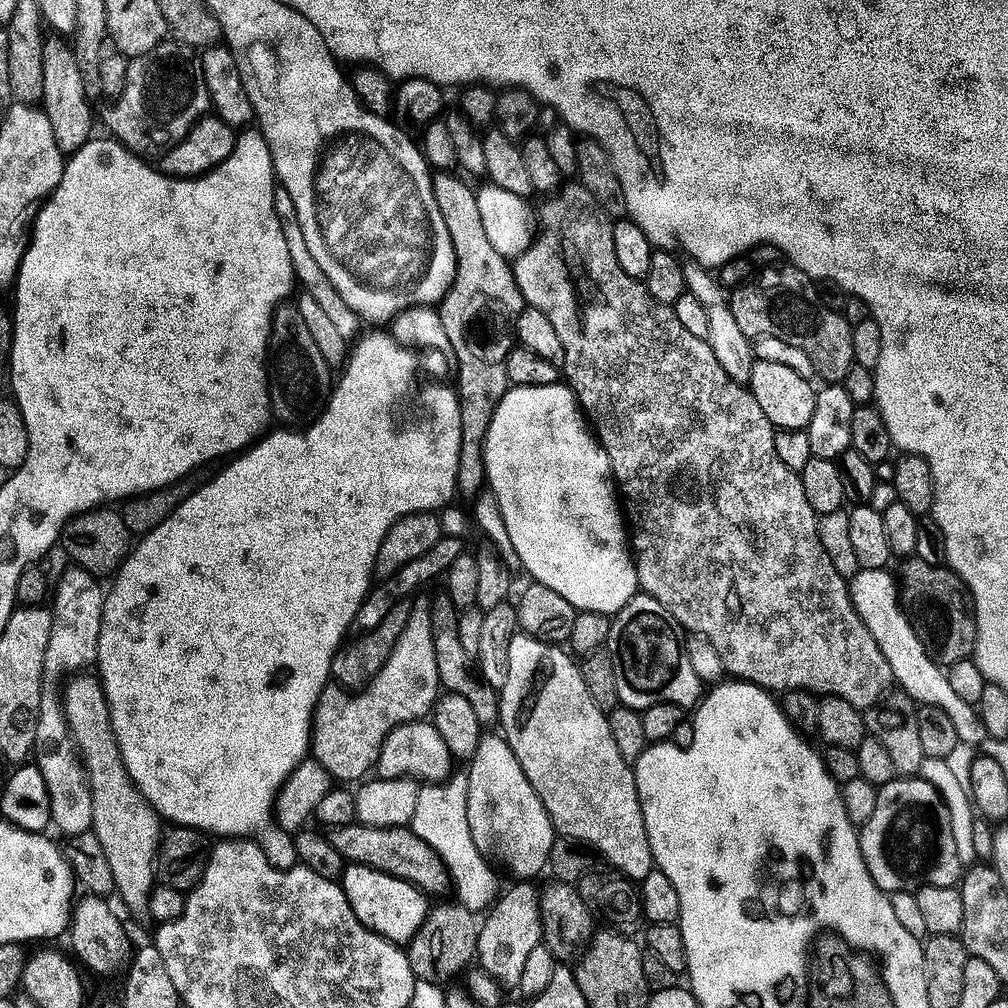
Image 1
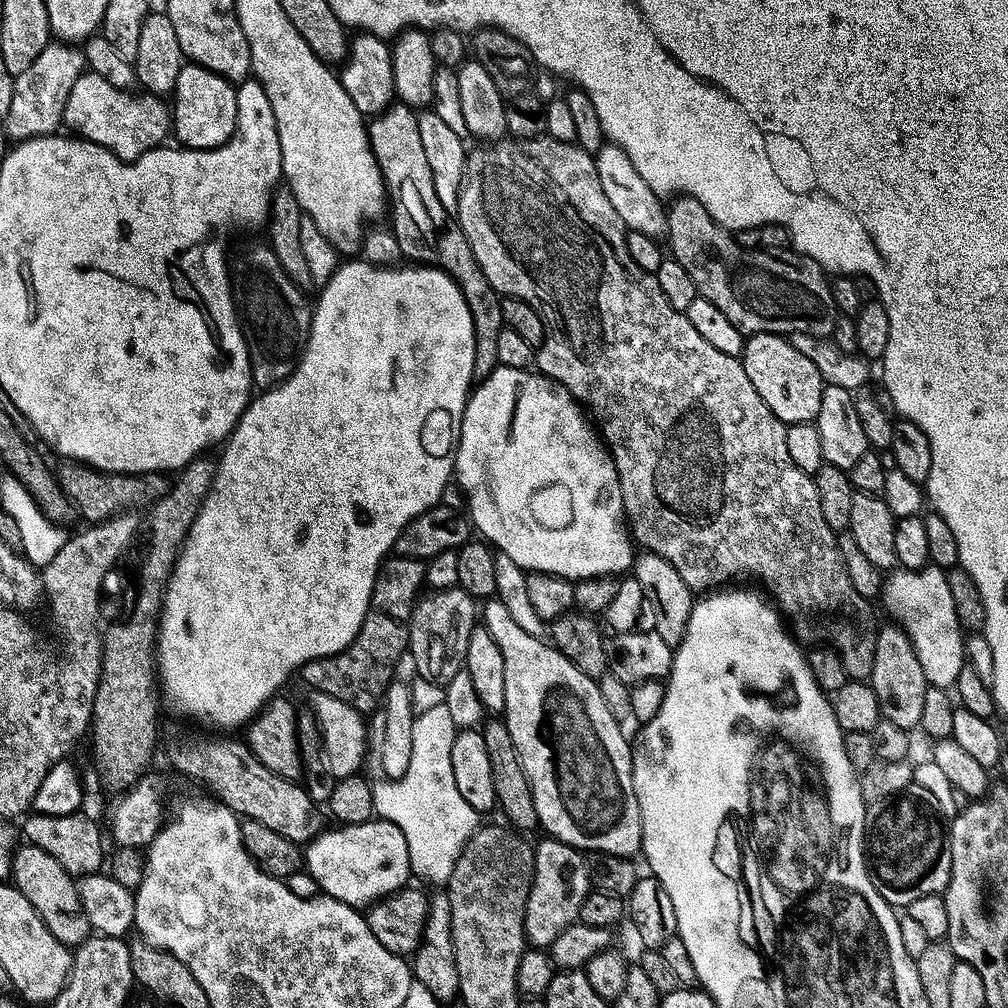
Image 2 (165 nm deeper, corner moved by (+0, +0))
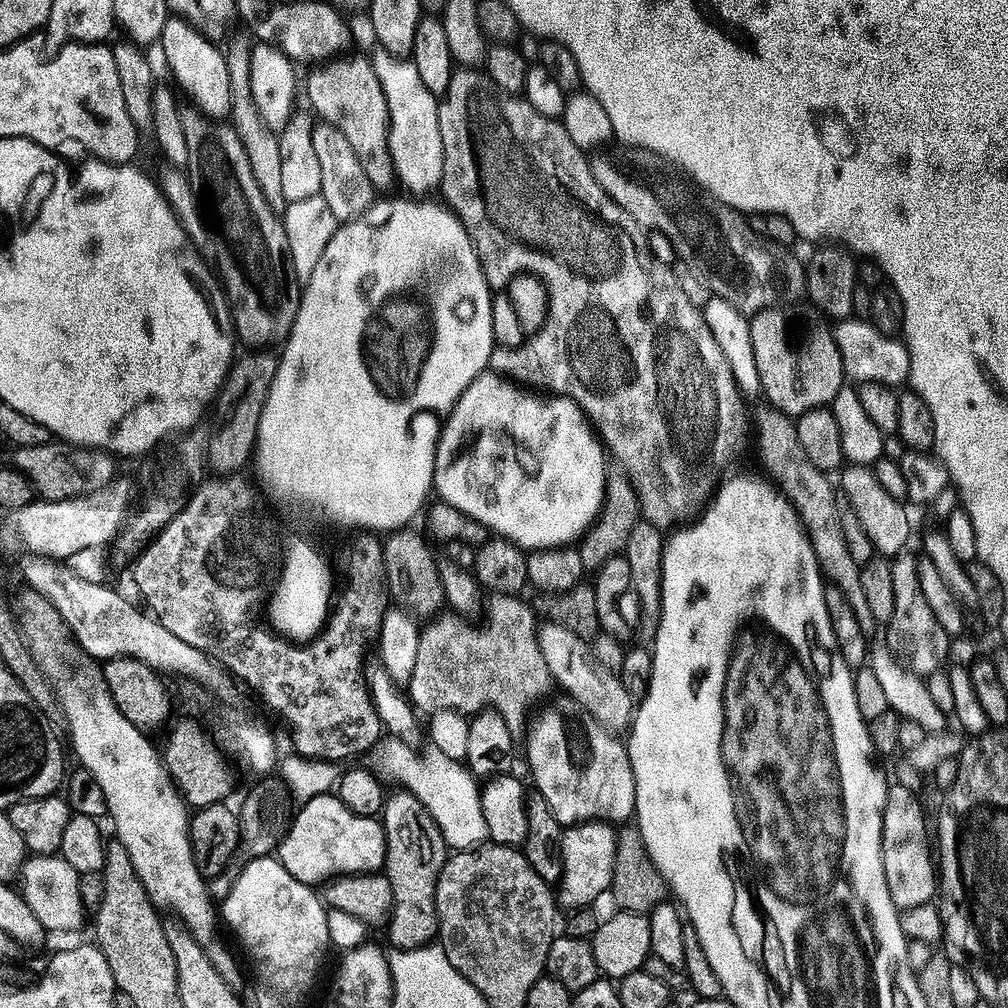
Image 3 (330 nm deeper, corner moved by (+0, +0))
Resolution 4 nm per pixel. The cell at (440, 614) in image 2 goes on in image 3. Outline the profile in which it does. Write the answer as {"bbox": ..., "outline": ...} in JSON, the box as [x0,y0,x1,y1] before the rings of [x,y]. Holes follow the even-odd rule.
{"bbox":[384,528,447,619],"outline":[[[412,528],[391,533],[384,542],[387,589],[391,599],[401,608],[419,619],[433,619],[445,607],[447,600],[442,588],[439,561],[434,558],[425,540]]]}

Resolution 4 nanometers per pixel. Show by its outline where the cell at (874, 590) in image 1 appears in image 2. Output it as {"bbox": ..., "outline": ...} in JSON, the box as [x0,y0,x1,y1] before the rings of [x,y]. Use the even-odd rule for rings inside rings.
{"bbox":[883,566,966,689],"outline":[[[935,566],[924,568],[921,572],[893,571],[884,585],[883,600],[885,610],[910,638],[922,662],[922,670],[926,670],[929,685],[955,689],[958,674],[962,674],[966,663],[966,632],[960,626],[954,594],[950,594],[948,572]]]}

